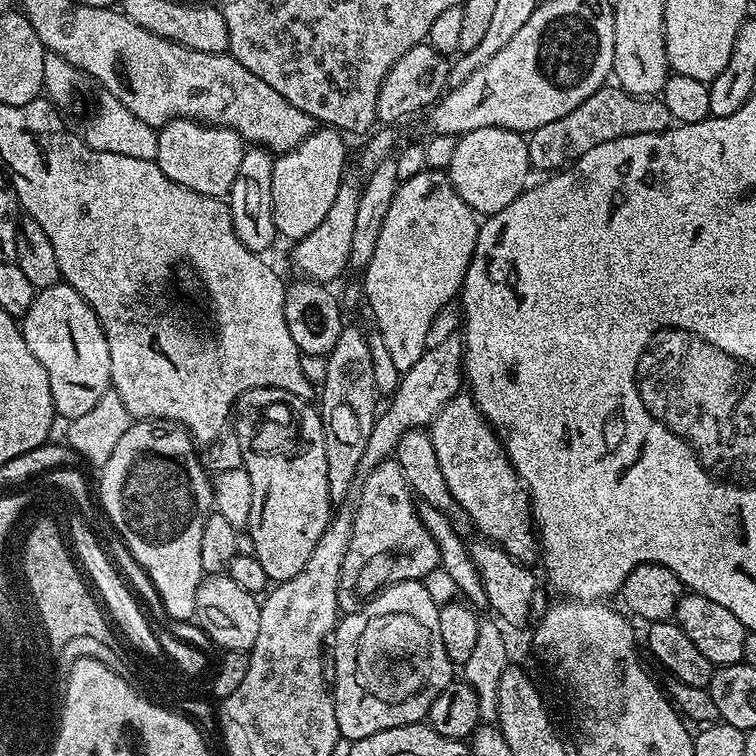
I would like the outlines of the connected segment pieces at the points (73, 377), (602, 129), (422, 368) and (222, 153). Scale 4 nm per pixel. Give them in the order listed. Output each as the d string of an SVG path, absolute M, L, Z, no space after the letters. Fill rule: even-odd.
M63 282L39 289L30 310L22 318L22 331L30 354L42 362L42 370L46 370L46 378L50 378L50 394L54 398L57 417L65 416L65 421L71 422L74 418L82 418L82 414L87 414L89 410L94 410L94 406L98 406L98 398L110 390L110 346L106 346L106 334L100 320L78 294L78 290Z
M605 86L590 94L590 98L586 98L582 106L570 110L570 114L562 114L562 118L554 118L554 122L535 128L527 137L528 163L535 171L537 168L544 172L540 174L552 174L582 158L586 150L601 148L606 142L634 134L665 132L673 124L670 110L660 98L632 96L619 86Z
M459 335L446 338L446 342L426 349L422 358L418 358L410 370L402 373L399 387L387 401L388 409L385 412L383 409L377 415L370 430L370 442L366 442L366 451L362 454L360 472L367 474L374 470L374 466L389 459L395 453L402 434L431 425L436 415L461 391L463 370L464 342Z
M171 120L156 134L156 165L170 178L170 182L178 182L178 186L186 186L186 190L194 190L203 196L227 197L234 186L234 178L238 178L238 166L242 166L242 158L246 151L246 142L232 128L218 128L214 124L201 124L198 120Z

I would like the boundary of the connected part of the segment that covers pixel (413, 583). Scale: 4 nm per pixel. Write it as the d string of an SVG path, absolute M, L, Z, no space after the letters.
M403 580L397 584L390 584L387 588L377 592L367 604L357 608L354 612L347 613L337 623L334 633L336 645L333 648L331 645L330 648L330 664L331 667L332 664L336 667L336 684L334 680L330 691L332 694L334 714L338 718L338 730L345 741L351 742L361 740L362 738L370 738L370 734L378 734L382 730L390 730L398 726L406 726L407 724L421 723L427 717L434 698L438 698L438 694L442 694L442 690L446 690L446 686L453 683L454 676L452 676L452 671L454 671L454 665L446 654L446 646L442 646L442 626L438 622L440 604L438 600L432 597L432 592L426 585L427 583L418 580Z

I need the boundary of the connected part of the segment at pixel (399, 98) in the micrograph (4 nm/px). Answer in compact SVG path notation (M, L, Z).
M427 42L414 46L414 50L406 50L406 54L402 54L402 58L390 66L390 74L386 74L382 82L378 92L377 121L384 126L396 126L399 125L399 120L404 120L415 112L423 113L431 109L449 87L449 67L449 57Z

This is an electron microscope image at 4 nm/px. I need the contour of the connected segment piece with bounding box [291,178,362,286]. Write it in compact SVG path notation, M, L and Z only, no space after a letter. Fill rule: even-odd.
M346 178L340 183L338 198L334 198L334 206L330 206L326 218L306 238L295 241L292 248L292 264L297 268L299 275L306 280L315 280L317 284L331 285L331 280L339 278L343 272L349 271L350 241L354 239L354 221L358 215L358 202L362 188L352 178Z

